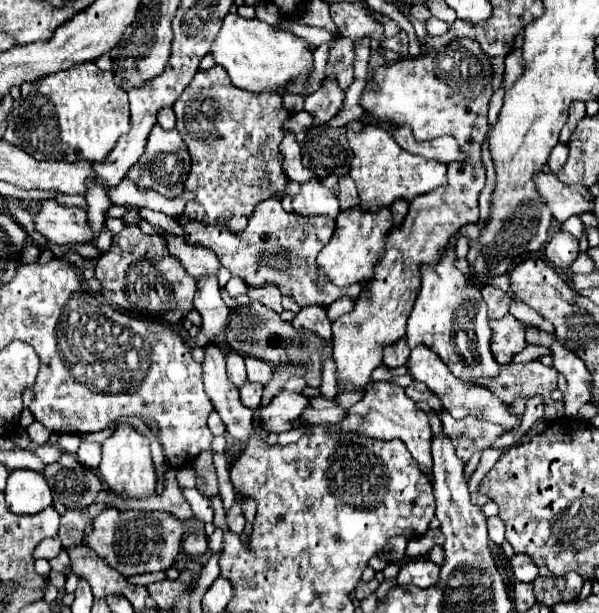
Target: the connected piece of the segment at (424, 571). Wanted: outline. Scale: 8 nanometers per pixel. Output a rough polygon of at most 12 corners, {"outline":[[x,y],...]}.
{"outline":[[428,558],[402,564],[398,584],[430,588],[438,582],[440,566]]}

